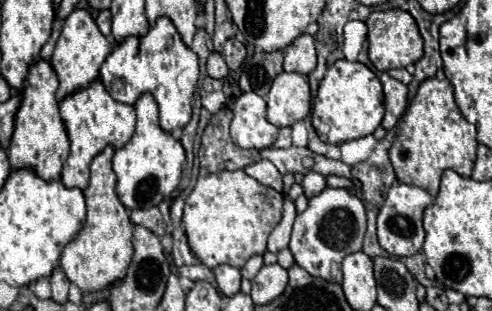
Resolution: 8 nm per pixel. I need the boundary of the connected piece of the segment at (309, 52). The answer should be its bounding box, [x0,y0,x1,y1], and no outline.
[284,33,316,75]

